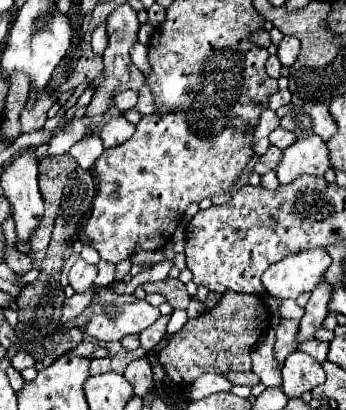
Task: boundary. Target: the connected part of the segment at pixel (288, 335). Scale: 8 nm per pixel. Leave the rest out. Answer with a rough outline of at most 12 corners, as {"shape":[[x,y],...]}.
{"shape":[[280,320],[276,330],[276,360],[282,368],[296,348],[298,320]]}

